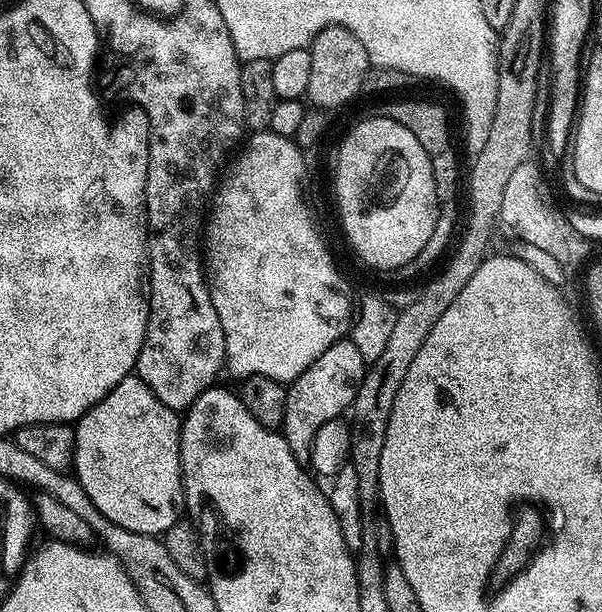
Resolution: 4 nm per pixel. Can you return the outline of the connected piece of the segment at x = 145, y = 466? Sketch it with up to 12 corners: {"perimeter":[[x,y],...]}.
{"perimeter":[[133,374],[75,421],[71,467],[135,534],[181,523],[181,417]]}

